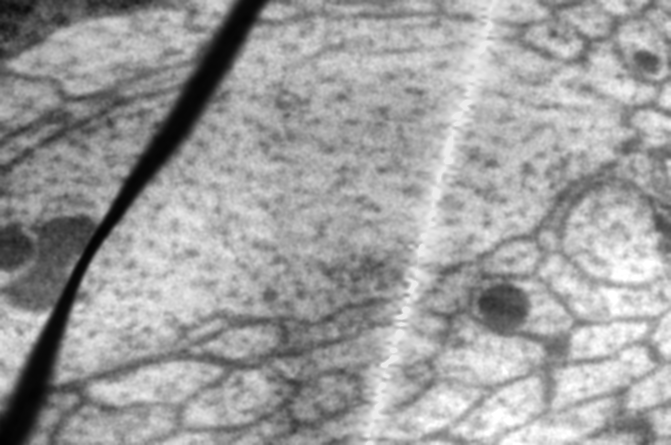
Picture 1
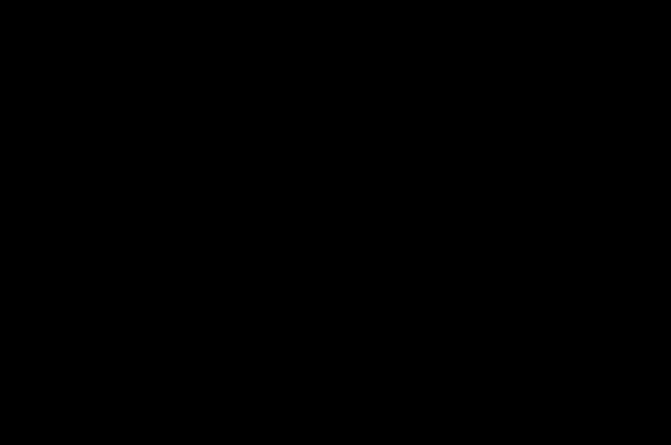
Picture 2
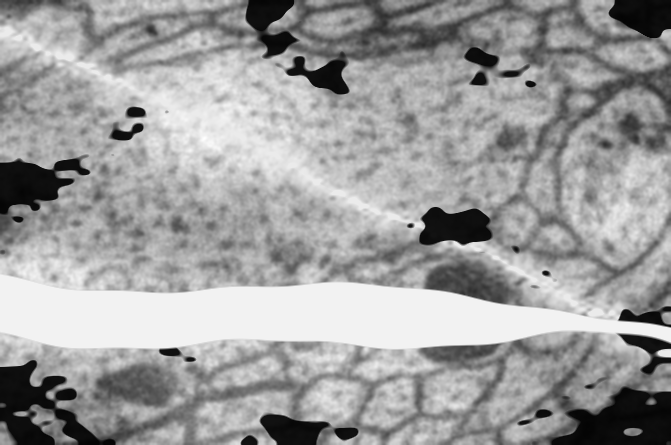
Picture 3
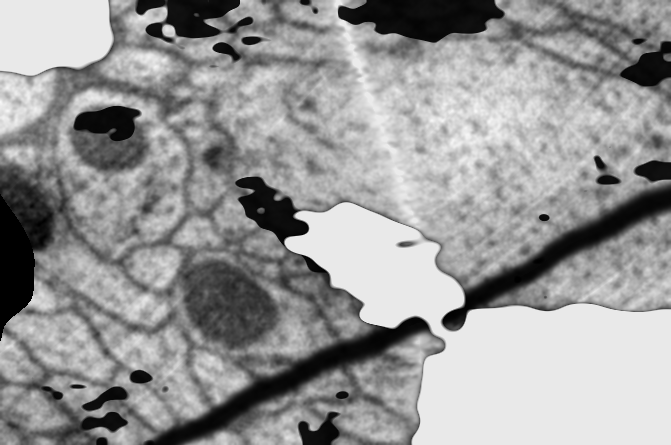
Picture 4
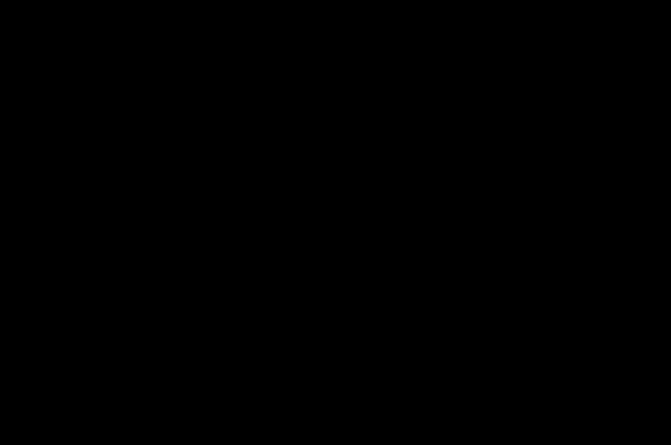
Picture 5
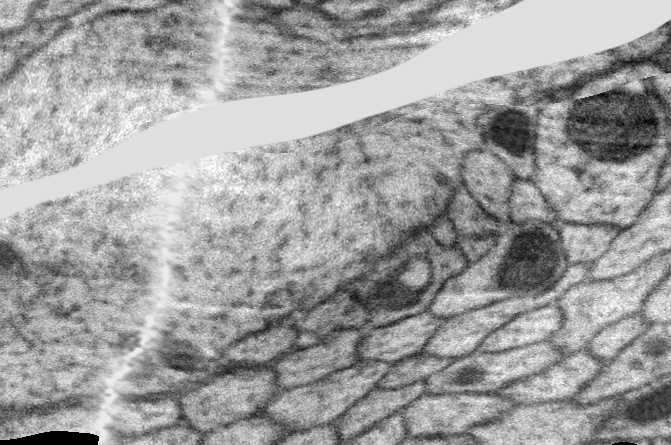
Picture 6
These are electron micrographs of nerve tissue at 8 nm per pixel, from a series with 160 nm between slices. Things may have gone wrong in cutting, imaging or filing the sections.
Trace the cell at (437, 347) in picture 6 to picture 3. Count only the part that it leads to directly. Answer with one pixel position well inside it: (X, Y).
(390, 404)

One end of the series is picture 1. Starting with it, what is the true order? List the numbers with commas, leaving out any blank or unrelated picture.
1, 3, 4, 6

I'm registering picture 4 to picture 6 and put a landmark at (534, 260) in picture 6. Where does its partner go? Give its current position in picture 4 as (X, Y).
(198, 276)

